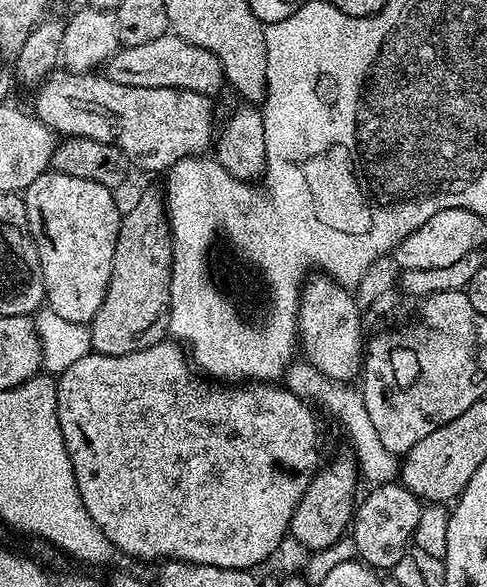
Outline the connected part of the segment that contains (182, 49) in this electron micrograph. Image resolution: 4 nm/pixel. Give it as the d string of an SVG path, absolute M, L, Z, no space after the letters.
M174 34L153 38L145 46L120 47L106 62L105 75L121 86L138 88L176 88L186 92L200 92L214 97L219 87L224 87L223 67L219 59L201 46L193 46Z

